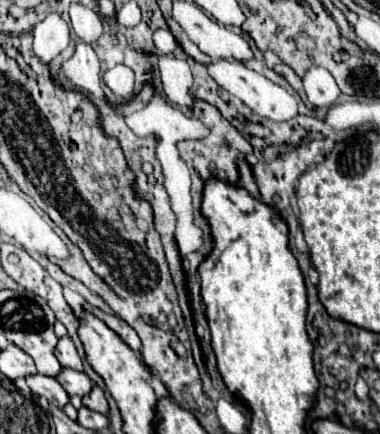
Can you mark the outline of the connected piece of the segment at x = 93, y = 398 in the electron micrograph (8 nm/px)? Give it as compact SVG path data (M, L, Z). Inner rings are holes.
M93 385L93 391L83 397L83 405L93 409L93 411L97 411L97 413L103 413L103 415L107 415L107 409L109 409L103 389L97 387L97 385Z

